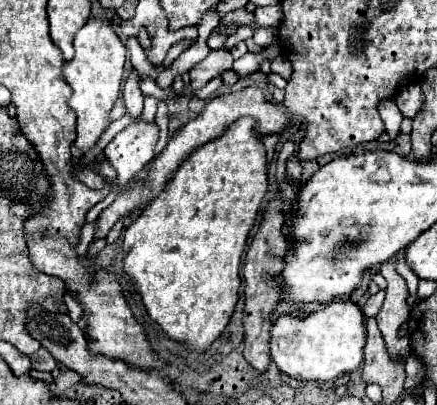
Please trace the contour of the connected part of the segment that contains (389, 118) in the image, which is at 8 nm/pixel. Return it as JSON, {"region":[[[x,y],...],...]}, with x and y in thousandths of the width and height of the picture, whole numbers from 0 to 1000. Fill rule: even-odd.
{"region":[[[886,242],[886,247],[867,252],[867,277],[872,277],[872,291],[881,301],[886,331],[895,341],[904,341],[913,331],[913,311],[918,311],[918,296],[922,296],[922,281],[913,281],[904,242]]]}

